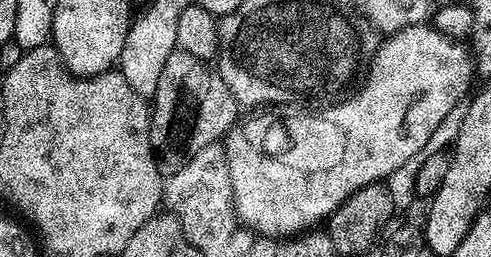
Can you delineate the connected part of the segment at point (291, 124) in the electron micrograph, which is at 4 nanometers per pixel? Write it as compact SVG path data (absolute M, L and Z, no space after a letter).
M421 24L419 26L411 26L410 28L402 28L396 34L389 34L376 47L376 54L369 62L366 71L366 81L351 96L342 102L329 105L328 118L324 114L307 114L304 108L264 108L259 112L252 112L249 118L241 117L236 125L224 135L222 145L226 152L226 164L230 168L230 184L232 185L232 205L236 207L236 217L247 229L255 232L257 235L265 234L268 238L276 238L275 240L287 240L295 235L311 231L325 220L332 217L333 212L347 200L350 196L354 196L354 192L358 192L363 186L369 186L375 182L384 182L398 168L402 168L402 164L406 164L406 160L410 160L410 156L421 156L426 148L426 140L430 140L434 128L438 128L438 124L442 124L442 120L446 120L446 116L450 113L450 108L461 105L465 101L466 95L469 93L468 85L474 79L474 66L470 61L470 54L460 47L459 41L447 38L445 34L439 34L433 30L431 25Z

